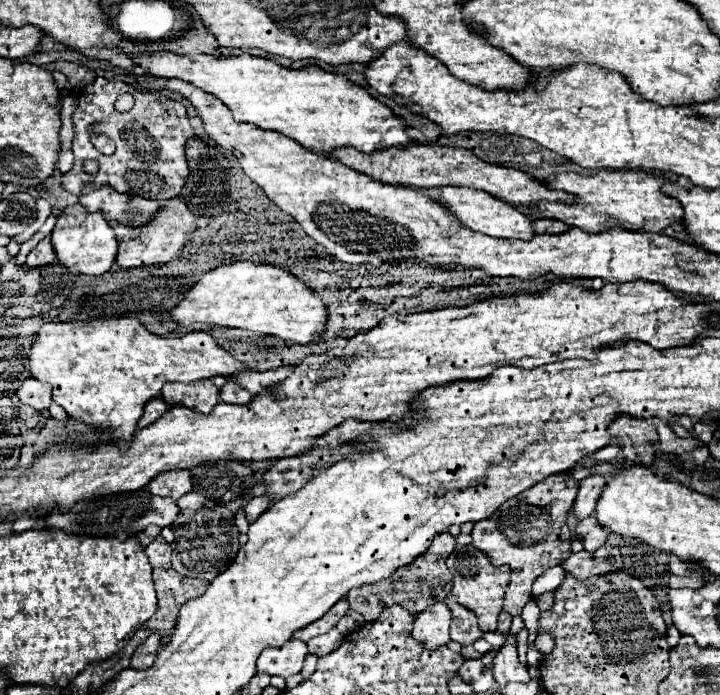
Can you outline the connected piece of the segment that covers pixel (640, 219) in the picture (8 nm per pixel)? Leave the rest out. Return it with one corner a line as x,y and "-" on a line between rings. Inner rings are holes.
600,170
596,174
584,176
576,172
562,172
544,184
554,190
564,190
574,194
574,202
546,202
530,206
530,214
536,218
554,218
568,226
582,228
586,232
600,232
608,226
622,224
622,228
634,232
660,232
668,224
682,220
682,206
678,200
662,194
664,178
656,178
642,170

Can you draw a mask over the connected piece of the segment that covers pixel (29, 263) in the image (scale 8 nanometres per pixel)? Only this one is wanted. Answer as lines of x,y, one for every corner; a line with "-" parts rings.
44,238
44,240
28,254
26,264
24,264
24,270
48,266
48,264
54,264
54,262
56,262
56,254
54,254
54,250
52,250
50,238

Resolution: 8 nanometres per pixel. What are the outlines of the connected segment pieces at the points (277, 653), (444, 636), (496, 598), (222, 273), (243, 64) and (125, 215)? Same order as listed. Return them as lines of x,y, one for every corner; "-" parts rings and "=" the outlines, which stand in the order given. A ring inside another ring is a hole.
290,640
280,648
266,648
266,652
262,652
262,656
258,658
258,672
290,678
294,674
300,674
306,656
308,656
306,642
=
436,602
414,618
412,636
424,644
424,648
442,648
450,642
450,622
450,608
444,602
=
474,552
474,568
468,568
468,566
454,566
450,568
452,572
456,572
454,576
454,588
452,588
452,594
456,596
456,600
466,606
468,610
472,610
478,618
478,626
482,632
492,632
496,630
496,622
498,622
498,614
502,612
502,602
504,602
504,592
506,592
506,586
510,584
510,568
502,566
502,568
496,568
492,566
486,556
482,552
=
242,260
208,270
186,292
186,298
172,308
172,320
182,326
204,322
210,326
244,328
264,336
272,334
286,342
308,344
326,326
326,306
316,292
284,268
=
166,52
166,54
138,54
138,56
130,54
130,58
136,66
140,66
142,70
146,70
148,74
156,78
178,78
220,98
230,108
230,112
234,114
238,122
252,122
264,130
276,130
316,154
330,154
334,148
340,148
340,146
352,146
360,152
374,152
374,150
390,148
390,146
406,146
410,142
404,120
394,116
388,106
372,98
364,88
342,78
342,74
330,74
318,66
290,70
272,60
256,58
250,54
214,58
202,52
192,52
184,56
=
108,186
102,188
84,188
80,196
80,204
90,212
102,212
108,222
118,222
124,226
140,226
148,224
156,212
164,206
160,200
148,200
142,196
120,194

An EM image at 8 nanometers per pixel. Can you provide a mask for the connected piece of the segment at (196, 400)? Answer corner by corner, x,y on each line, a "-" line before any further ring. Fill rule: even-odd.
170,382
162,388
162,398
166,404
182,404
194,412
212,412
214,404
218,402
218,388
210,382
194,382
194,384
182,384
182,382

